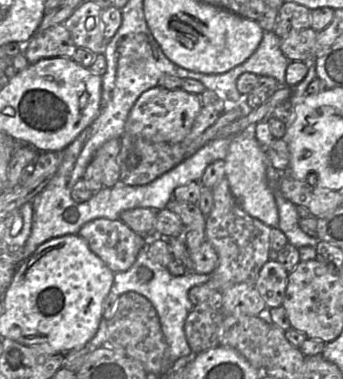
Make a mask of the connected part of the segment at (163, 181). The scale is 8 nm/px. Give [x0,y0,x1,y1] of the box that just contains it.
[23,136,233,260]

